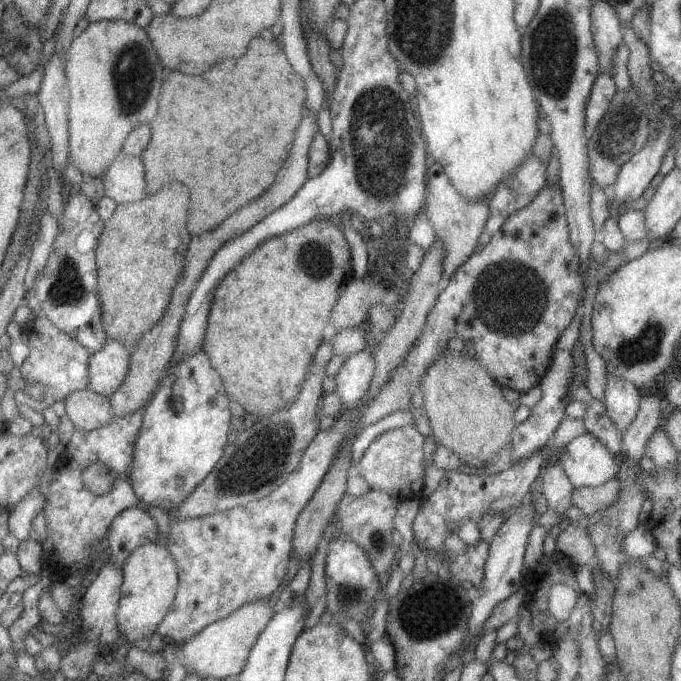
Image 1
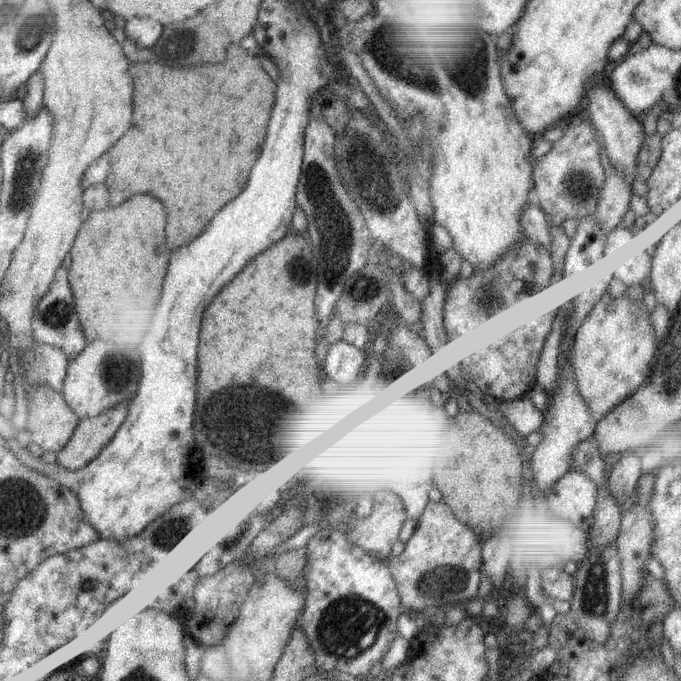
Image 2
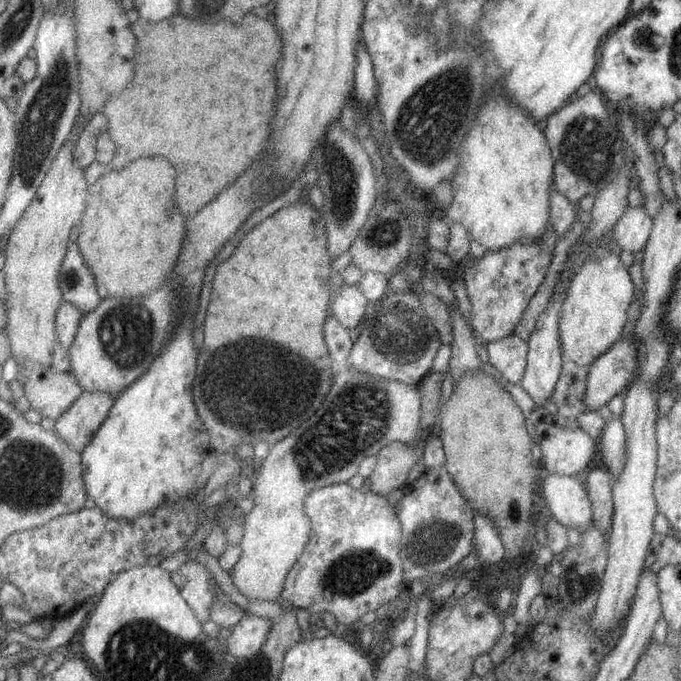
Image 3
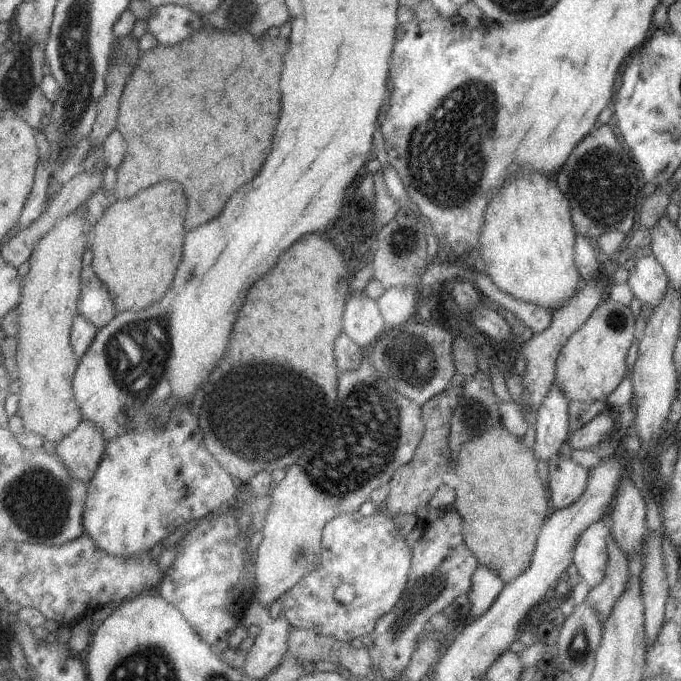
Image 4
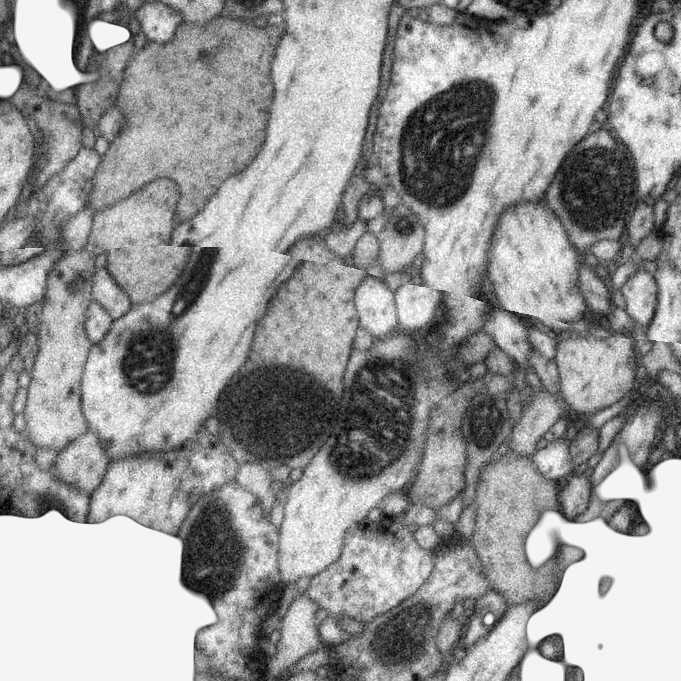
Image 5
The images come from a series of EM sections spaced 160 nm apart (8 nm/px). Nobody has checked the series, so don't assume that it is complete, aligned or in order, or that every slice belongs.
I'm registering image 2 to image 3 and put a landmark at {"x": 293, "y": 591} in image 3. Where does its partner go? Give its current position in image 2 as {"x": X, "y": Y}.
{"x": 299, "y": 647}

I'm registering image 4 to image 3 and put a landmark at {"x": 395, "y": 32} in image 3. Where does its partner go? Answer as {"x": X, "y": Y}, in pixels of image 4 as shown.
{"x": 414, "y": 60}

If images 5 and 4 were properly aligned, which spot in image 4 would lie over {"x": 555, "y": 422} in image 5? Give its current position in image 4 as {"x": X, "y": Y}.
{"x": 544, "y": 417}

